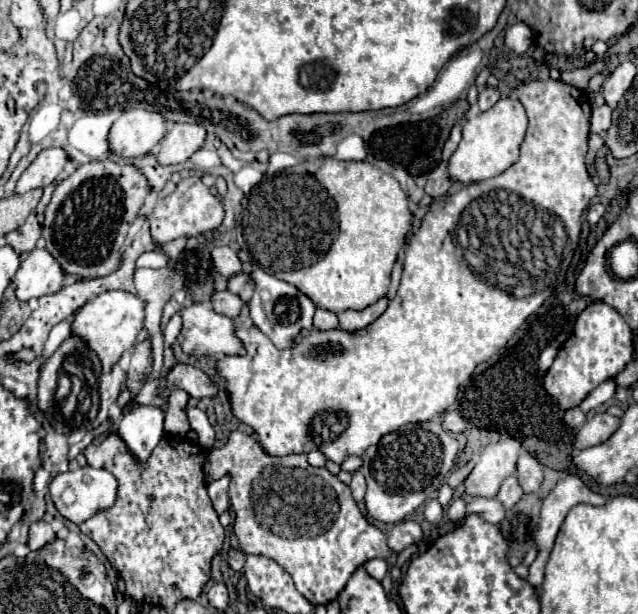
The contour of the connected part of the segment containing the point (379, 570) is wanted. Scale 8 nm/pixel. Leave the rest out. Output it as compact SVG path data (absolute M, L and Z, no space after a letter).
M373 558L373 560L365 562L365 568L367 568L367 572L369 572L373 578L377 578L377 580L383 580L383 576L387 574L387 562L381 560L381 558Z

